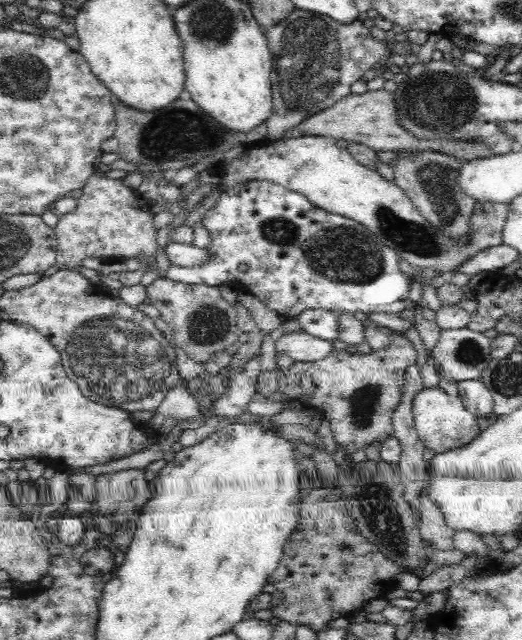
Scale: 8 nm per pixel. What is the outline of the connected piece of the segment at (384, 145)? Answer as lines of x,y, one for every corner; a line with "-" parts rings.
384,88
375,91
368,90
361,95
350,93
349,96
341,99
326,111
318,112
293,127
277,141
292,140
294,137
302,136
324,136
334,142
339,140
349,141
350,143
368,146
375,152
400,150
404,150
404,152
434,151
456,156
457,160
462,163
491,156
490,150
487,150
486,146
473,144
472,141
417,140
411,132
401,128
399,112
397,112
393,94

